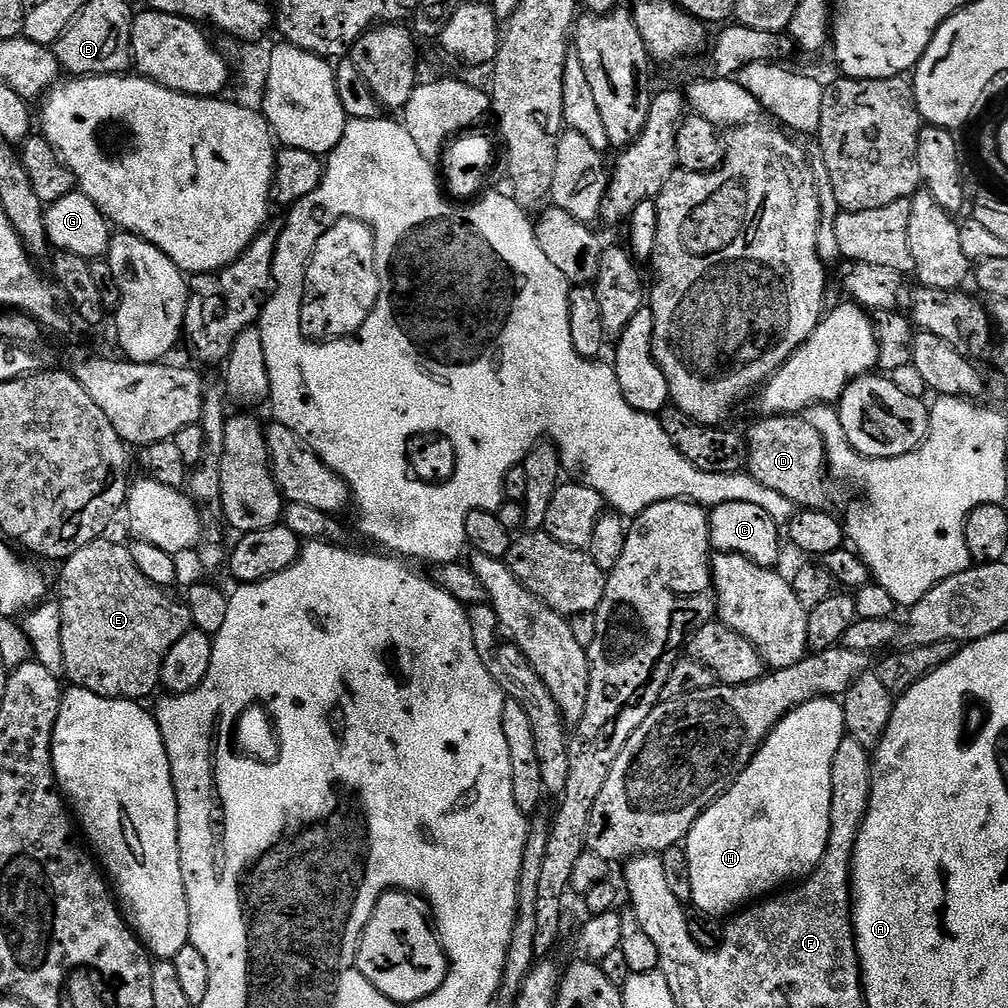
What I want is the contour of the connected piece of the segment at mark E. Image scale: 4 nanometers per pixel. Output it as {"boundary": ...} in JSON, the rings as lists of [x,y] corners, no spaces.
{"boundary":[[[109,538],[93,539],[89,545],[83,546],[77,553],[63,561],[60,572],[60,598],[58,605],[60,607],[60,617],[62,618],[62,662],[64,663],[64,676],[69,685],[85,688],[94,694],[98,694],[102,698],[110,698],[111,700],[135,700],[137,702],[147,701],[147,696],[151,694],[155,688],[161,687],[160,675],[162,674],[162,662],[166,658],[166,654],[170,654],[170,646],[174,646],[174,642],[178,642],[178,638],[182,638],[182,634],[193,631],[192,619],[190,618],[190,610],[184,605],[183,599],[176,600],[171,595],[171,591],[154,586],[154,582],[150,582],[150,578],[146,578],[146,574],[142,574],[142,570],[138,570],[138,566],[134,566],[134,562],[130,558],[127,547],[122,543],[115,544]]]}

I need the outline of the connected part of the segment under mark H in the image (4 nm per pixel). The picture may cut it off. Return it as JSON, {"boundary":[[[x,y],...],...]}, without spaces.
{"boundary":[[[839,699],[800,704],[777,722],[732,787],[696,819],[682,849],[688,858],[693,891],[690,904],[697,913],[724,918],[812,875],[830,838],[830,762],[845,735],[844,705]]]}

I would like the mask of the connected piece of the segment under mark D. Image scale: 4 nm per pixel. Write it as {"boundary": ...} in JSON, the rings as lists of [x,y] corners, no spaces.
{"boundary":[[[800,414],[794,416],[766,416],[755,421],[749,432],[746,432],[746,445],[748,448],[747,475],[754,477],[762,486],[771,492],[777,492],[792,501],[793,505],[804,510],[820,510],[825,507],[828,500],[829,473],[826,471],[826,453],[824,450],[824,437],[810,422]]]}

